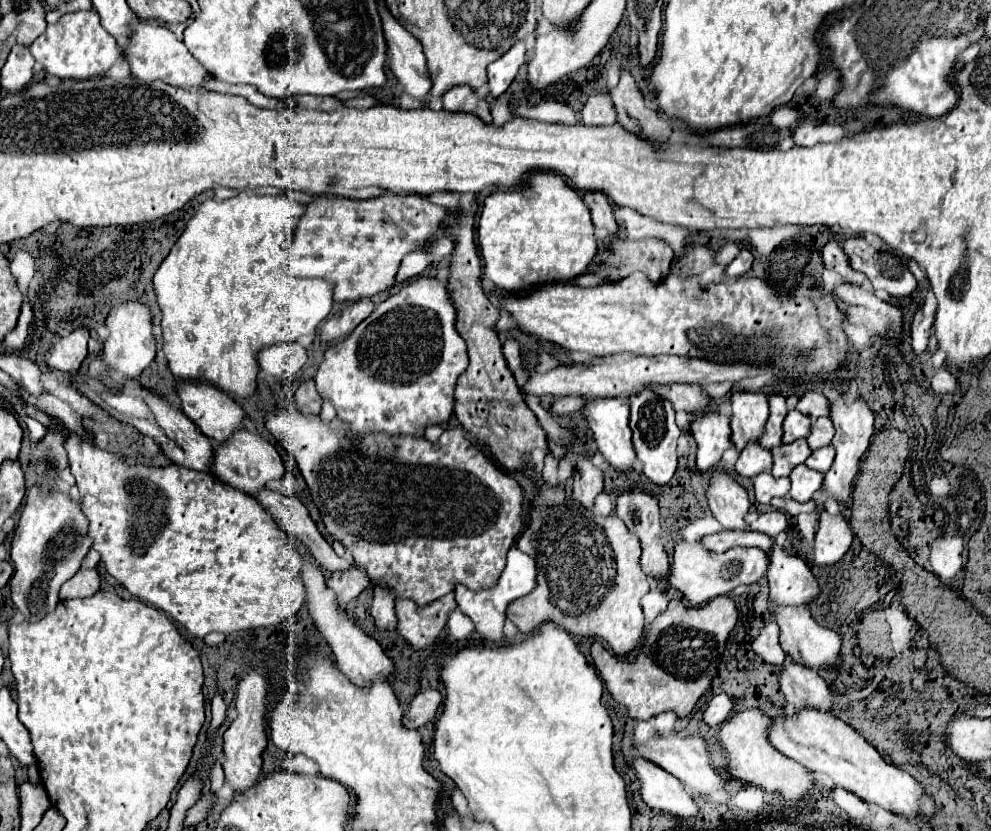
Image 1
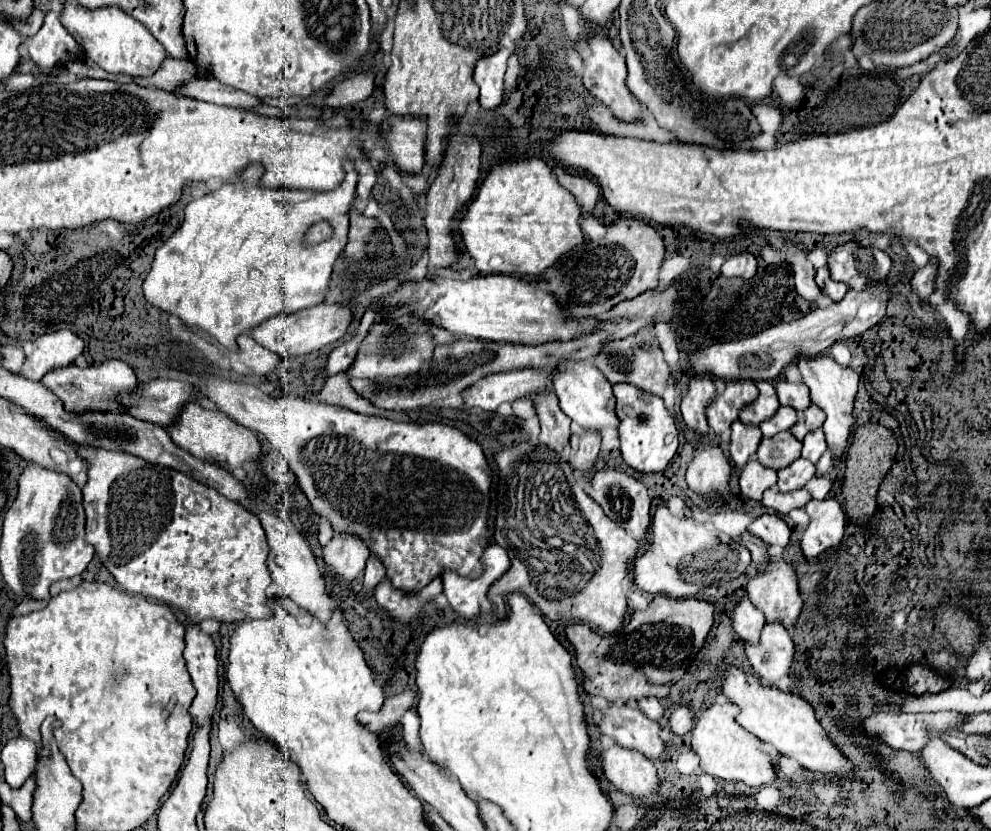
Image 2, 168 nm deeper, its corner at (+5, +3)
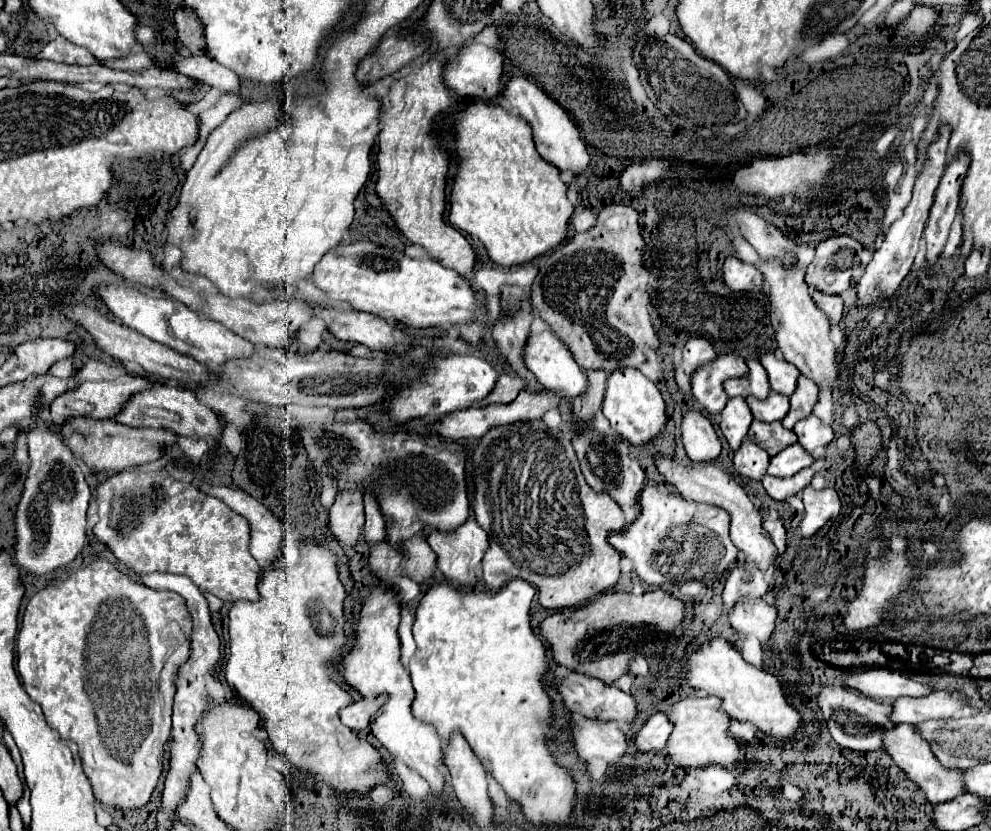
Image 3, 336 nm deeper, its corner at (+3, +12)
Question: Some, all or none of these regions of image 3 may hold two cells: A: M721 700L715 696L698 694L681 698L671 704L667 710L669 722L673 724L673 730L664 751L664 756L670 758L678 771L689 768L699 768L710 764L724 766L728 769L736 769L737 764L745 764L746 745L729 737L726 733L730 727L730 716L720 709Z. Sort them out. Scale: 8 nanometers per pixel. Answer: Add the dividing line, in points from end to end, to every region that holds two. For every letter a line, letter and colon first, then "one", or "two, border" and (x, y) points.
A: one

